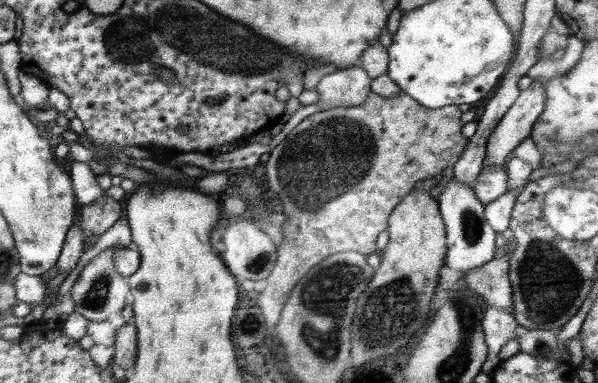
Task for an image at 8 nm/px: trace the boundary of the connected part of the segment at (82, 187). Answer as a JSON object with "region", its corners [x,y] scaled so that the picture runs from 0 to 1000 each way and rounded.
{"region":[[[120,420],[115,454],[120,488],[135,535],[147,535],[176,509],[174,496],[162,480],[161,454],[152,436],[139,423]]]}

